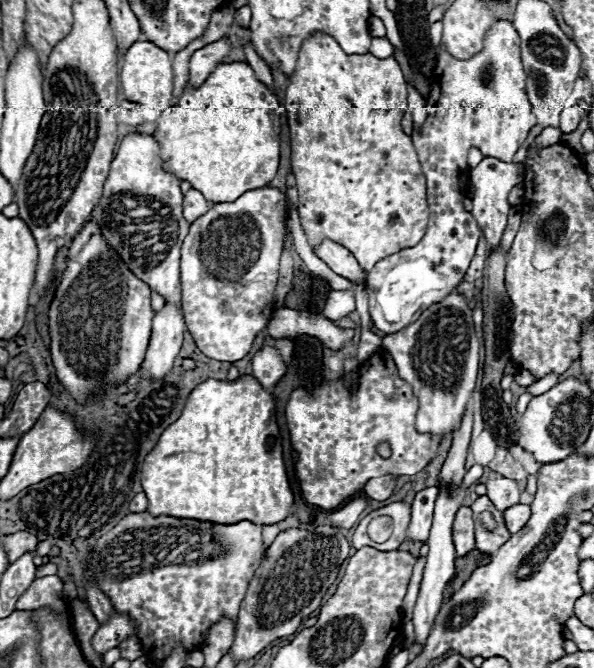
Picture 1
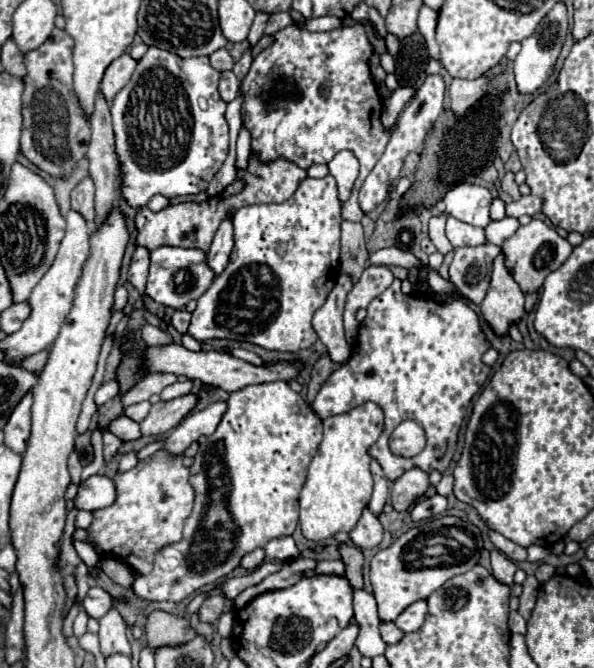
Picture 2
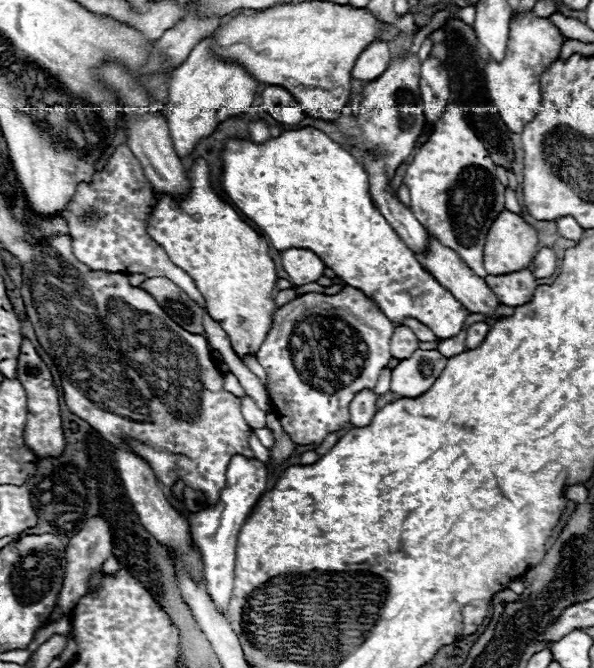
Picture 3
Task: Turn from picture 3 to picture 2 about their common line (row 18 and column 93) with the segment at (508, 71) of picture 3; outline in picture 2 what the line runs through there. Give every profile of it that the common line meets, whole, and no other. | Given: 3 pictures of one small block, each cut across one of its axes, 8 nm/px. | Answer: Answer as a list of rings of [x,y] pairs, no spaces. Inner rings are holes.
[[[158,450],[156,454],[152,454],[146,462],[138,462],[136,468],[128,470],[128,472],[116,472],[114,486],[116,486],[116,500],[112,506],[102,508],[102,510],[94,510],[92,516],[92,524],[86,528],[88,536],[90,536],[90,544],[98,554],[110,554],[116,556],[120,560],[124,560],[136,574],[144,576],[152,570],[152,562],[154,562],[154,554],[168,546],[174,544],[182,538],[182,526],[184,520],[190,516],[192,506],[194,506],[194,490],[188,482],[190,470],[182,464],[180,456],[170,456],[166,450]]]

